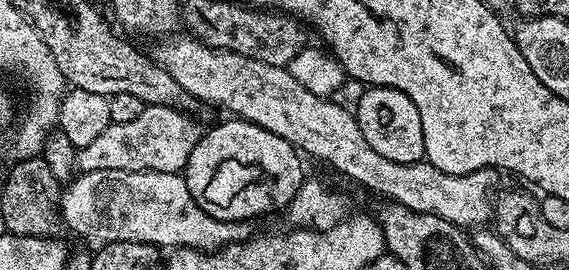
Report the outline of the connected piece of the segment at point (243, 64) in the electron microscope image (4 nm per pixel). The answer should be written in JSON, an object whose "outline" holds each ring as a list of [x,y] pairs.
{"outline":[[[187,34],[178,36],[160,43],[163,45],[159,48],[159,56],[157,55],[158,63],[170,74],[173,82],[189,90],[189,94],[196,96],[204,105],[214,106],[216,109],[228,108],[231,111],[228,113],[232,117],[247,120],[285,138],[285,142],[289,142],[300,153],[308,152],[309,155],[324,160],[329,167],[336,168],[341,175],[348,176],[351,180],[356,180],[361,187],[368,188],[379,196],[387,196],[383,198],[414,212],[440,216],[451,224],[458,224],[464,230],[474,230],[486,225],[492,219],[493,205],[497,199],[497,189],[500,187],[498,186],[500,173],[496,169],[482,168],[476,172],[454,176],[445,174],[445,170],[437,170],[437,166],[426,162],[417,164],[389,162],[389,158],[377,154],[377,150],[373,150],[373,146],[365,142],[365,134],[361,134],[354,111],[350,107],[342,108],[341,105],[334,104],[334,99],[313,94],[305,86],[301,86],[287,68],[269,66],[265,62],[257,62],[241,54],[226,52],[223,48],[210,48]]]}

